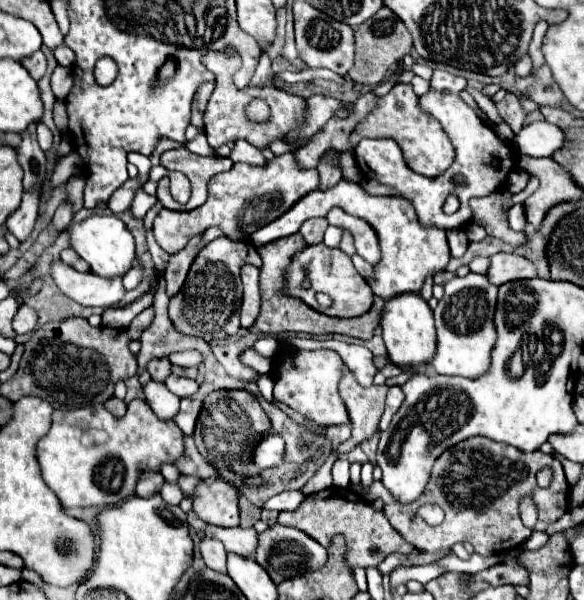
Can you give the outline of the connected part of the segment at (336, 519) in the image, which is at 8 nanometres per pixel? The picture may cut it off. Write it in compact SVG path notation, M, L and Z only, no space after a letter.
M329 487L329 489L323 489L319 493L307 495L297 511L291 511L291 513L281 511L279 523L305 531L309 537L313 537L325 549L331 545L333 535L343 535L345 545L347 545L345 561L351 569L377 567L389 553L405 553L407 555L415 549L415 547L411 547L411 543L407 543L399 535L399 531L395 531L395 527L391 527L391 523L383 515L383 509L381 511L373 509L373 505L363 501L353 489Z

